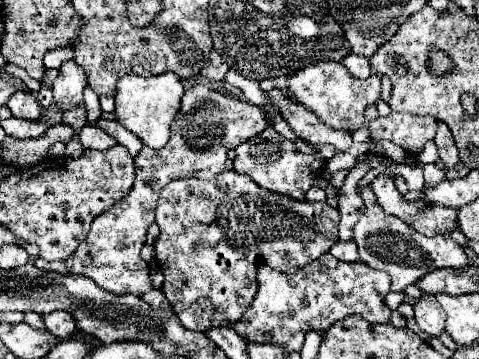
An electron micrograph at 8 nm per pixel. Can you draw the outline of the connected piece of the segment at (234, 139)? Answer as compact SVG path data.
M193 86L185 92L181 112L171 126L171 140L165 148L143 148L135 158L135 184L125 200L115 204L109 212L93 220L91 230L83 244L63 262L37 260L39 268L55 270L61 274L83 274L97 282L101 288L115 294L135 294L153 308L167 308L169 300L161 290L155 290L149 280L149 266L141 258L147 228L155 222L155 208L161 190L177 178L211 180L225 170L227 152L257 136L269 126L267 110L233 96L223 96L207 86Z

